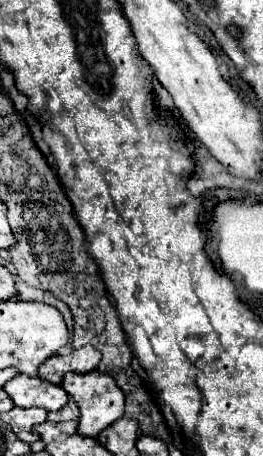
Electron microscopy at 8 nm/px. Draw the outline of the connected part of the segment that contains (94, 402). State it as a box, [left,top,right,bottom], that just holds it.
[61,370,125,438]

